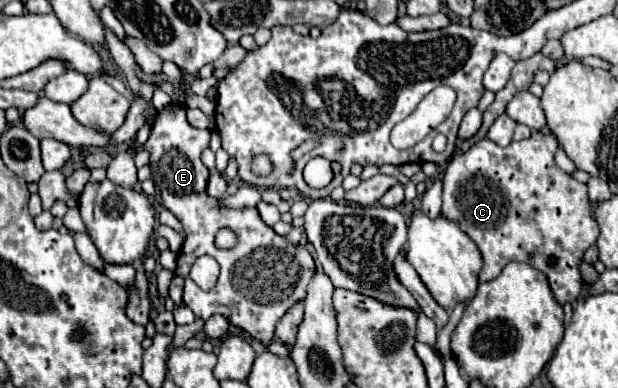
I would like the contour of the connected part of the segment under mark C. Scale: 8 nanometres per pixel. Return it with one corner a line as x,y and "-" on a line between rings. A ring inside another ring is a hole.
533,132
531,138
511,142
505,148
491,142
489,138
473,144
467,152
453,156
445,170
441,214
447,220
455,222
479,246
485,262
479,274
479,282
489,282
497,278
509,262
521,260
545,272
557,302
565,304
573,302
583,288
579,264
583,252
595,244
599,236
599,226
591,216
587,184
577,182
573,176
569,176
555,164
557,150
557,138
553,134
541,132

